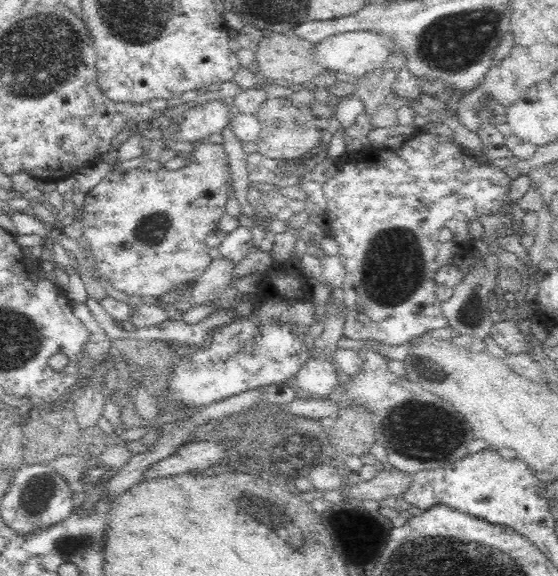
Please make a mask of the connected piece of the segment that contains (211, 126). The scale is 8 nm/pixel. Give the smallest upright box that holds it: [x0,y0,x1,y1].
[175,100,231,144]

